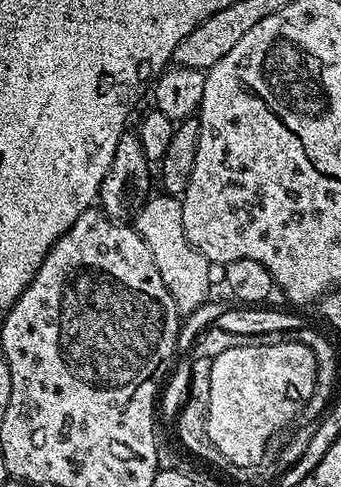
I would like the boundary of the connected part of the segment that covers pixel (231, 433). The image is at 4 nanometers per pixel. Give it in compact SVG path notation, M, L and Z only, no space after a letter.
M279 345L279 346L261 346L261 347L232 347L225 351L217 358L213 359L213 370L211 371L211 395L210 395L210 411L207 415L207 433L214 441L216 447L219 447L225 457L228 458L228 464L233 467L252 466L254 460L259 455L259 447L263 446L267 431L275 428L275 423L283 420L283 415L287 415L291 411L291 407L295 407L299 403L299 399L303 399L308 393L316 394L319 386L316 383L316 363L315 355L309 352L307 347L302 345Z

